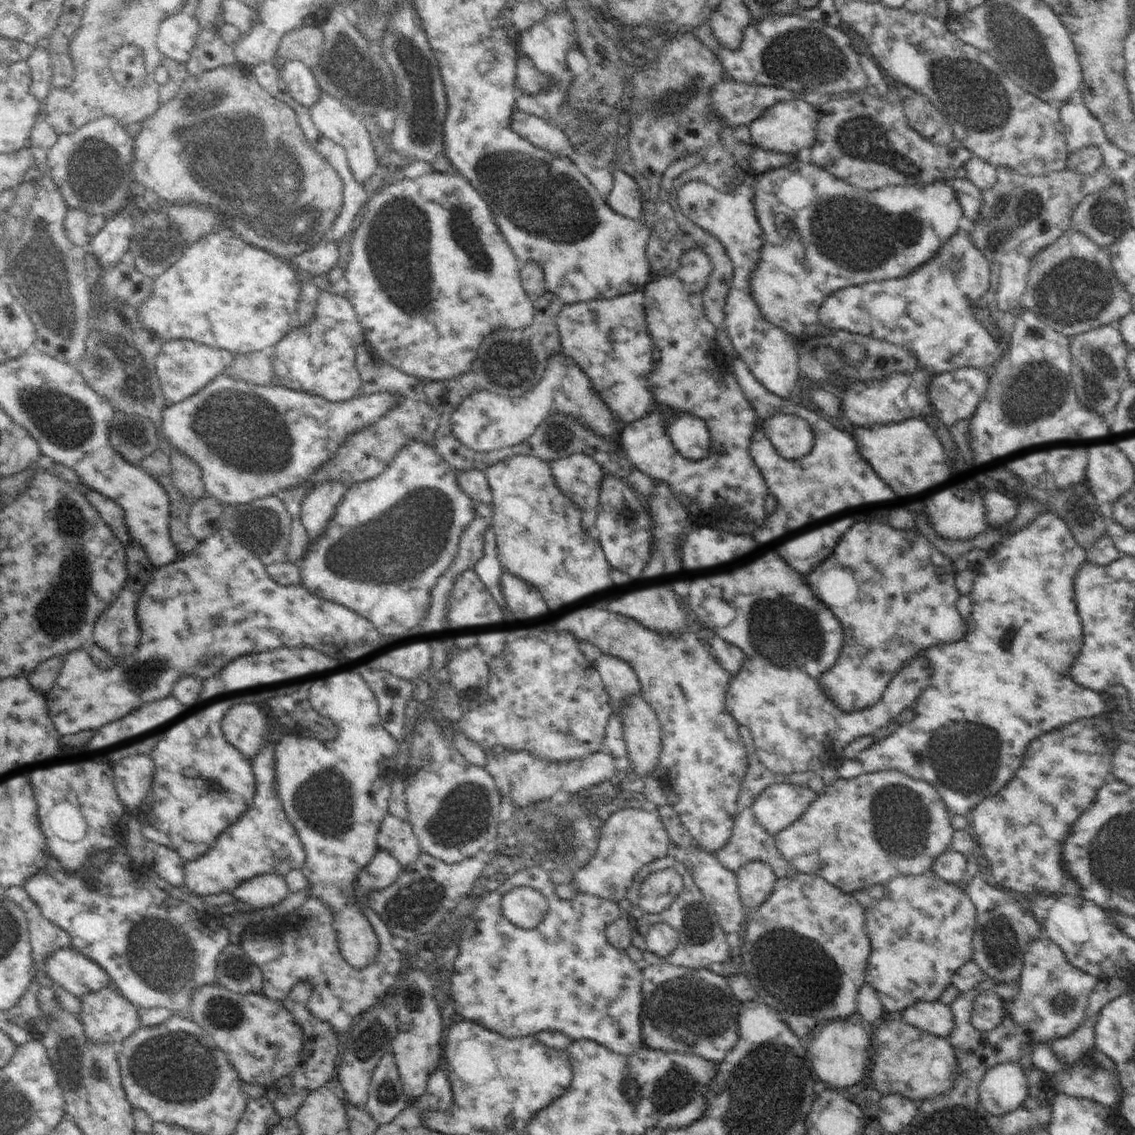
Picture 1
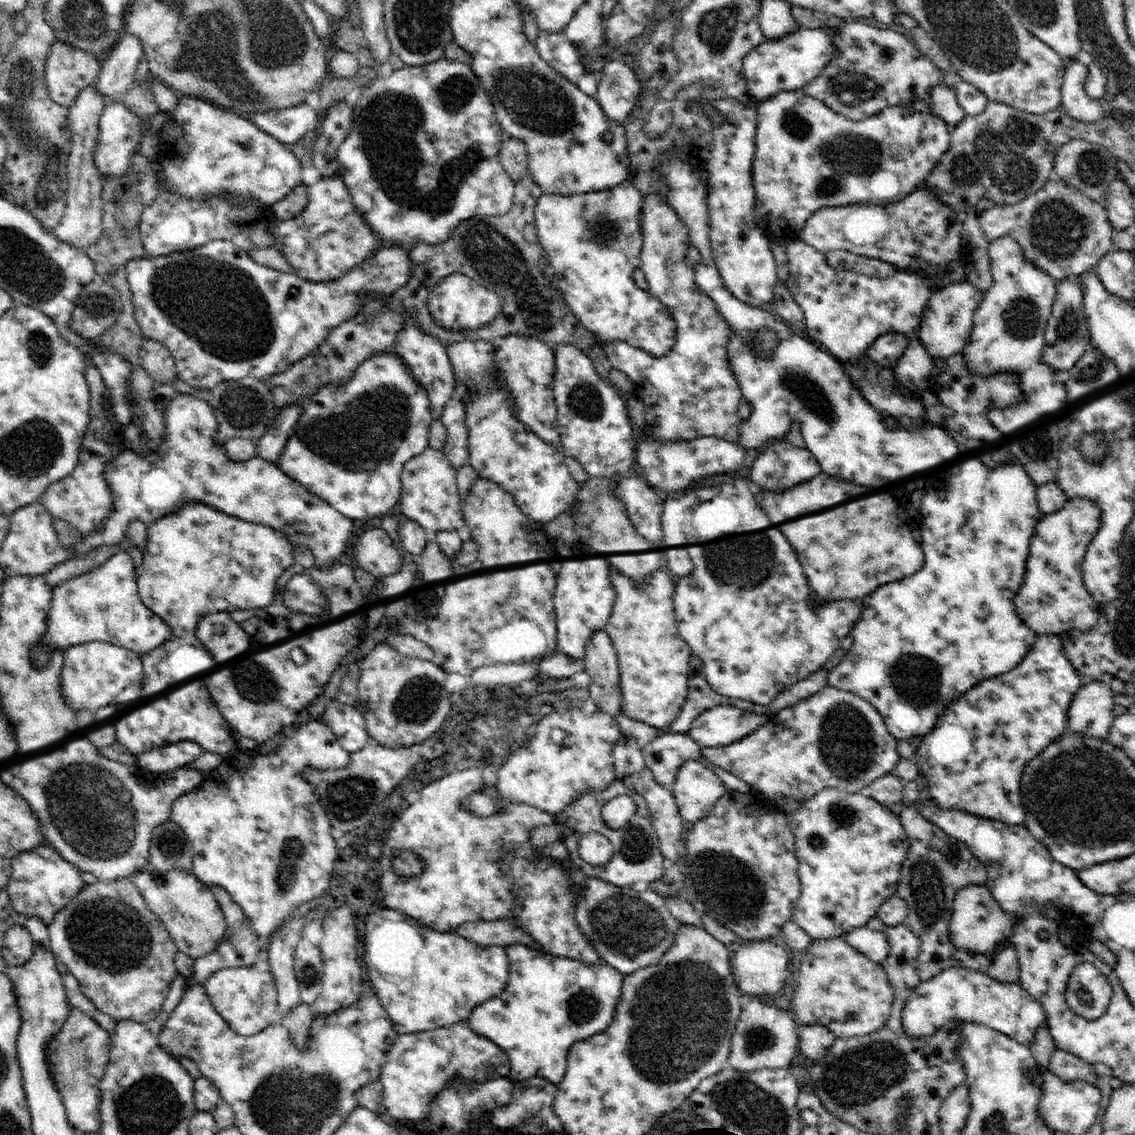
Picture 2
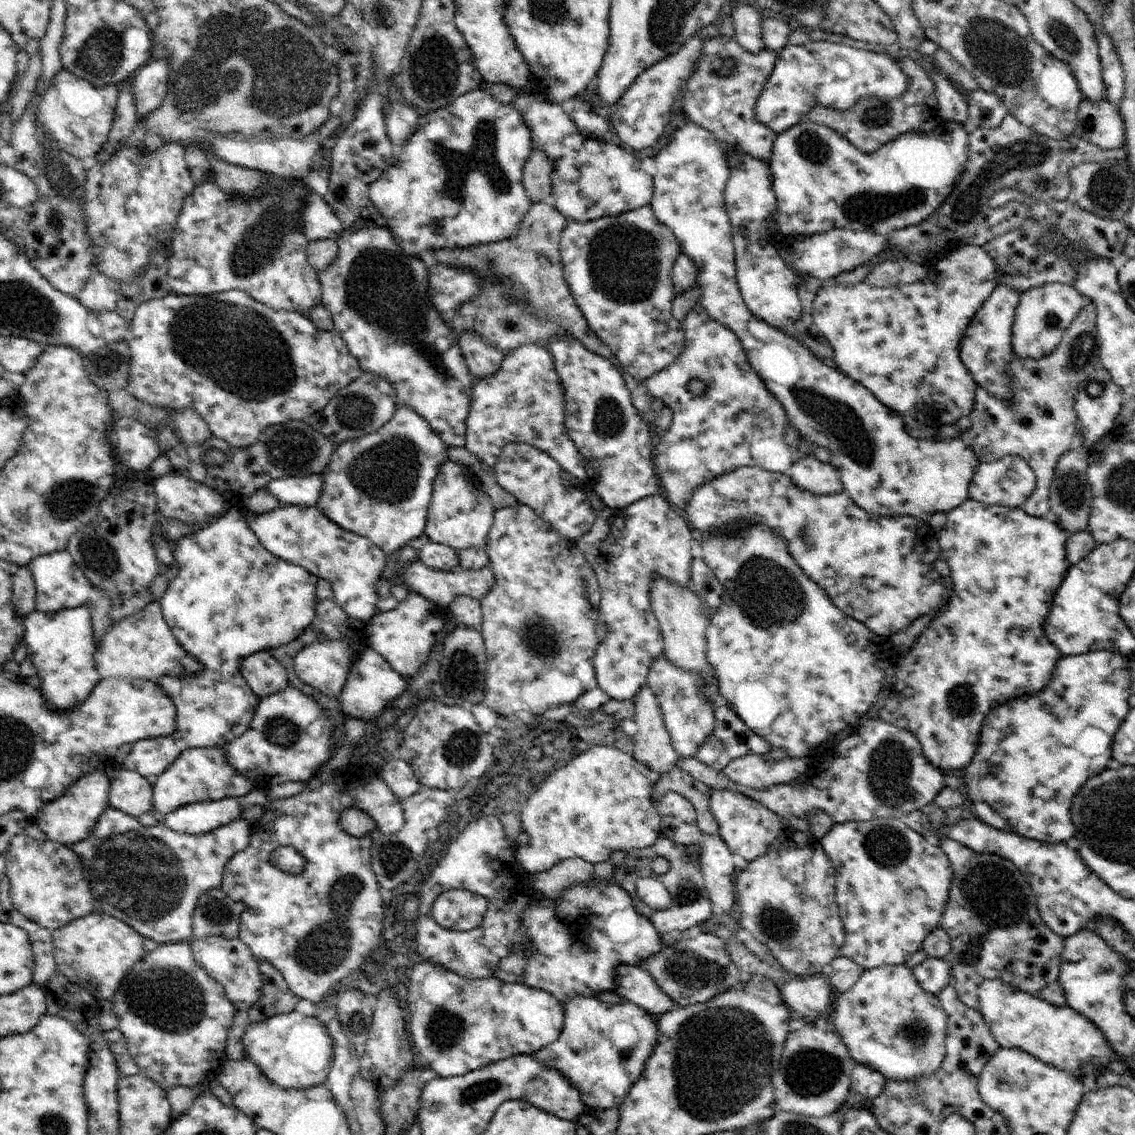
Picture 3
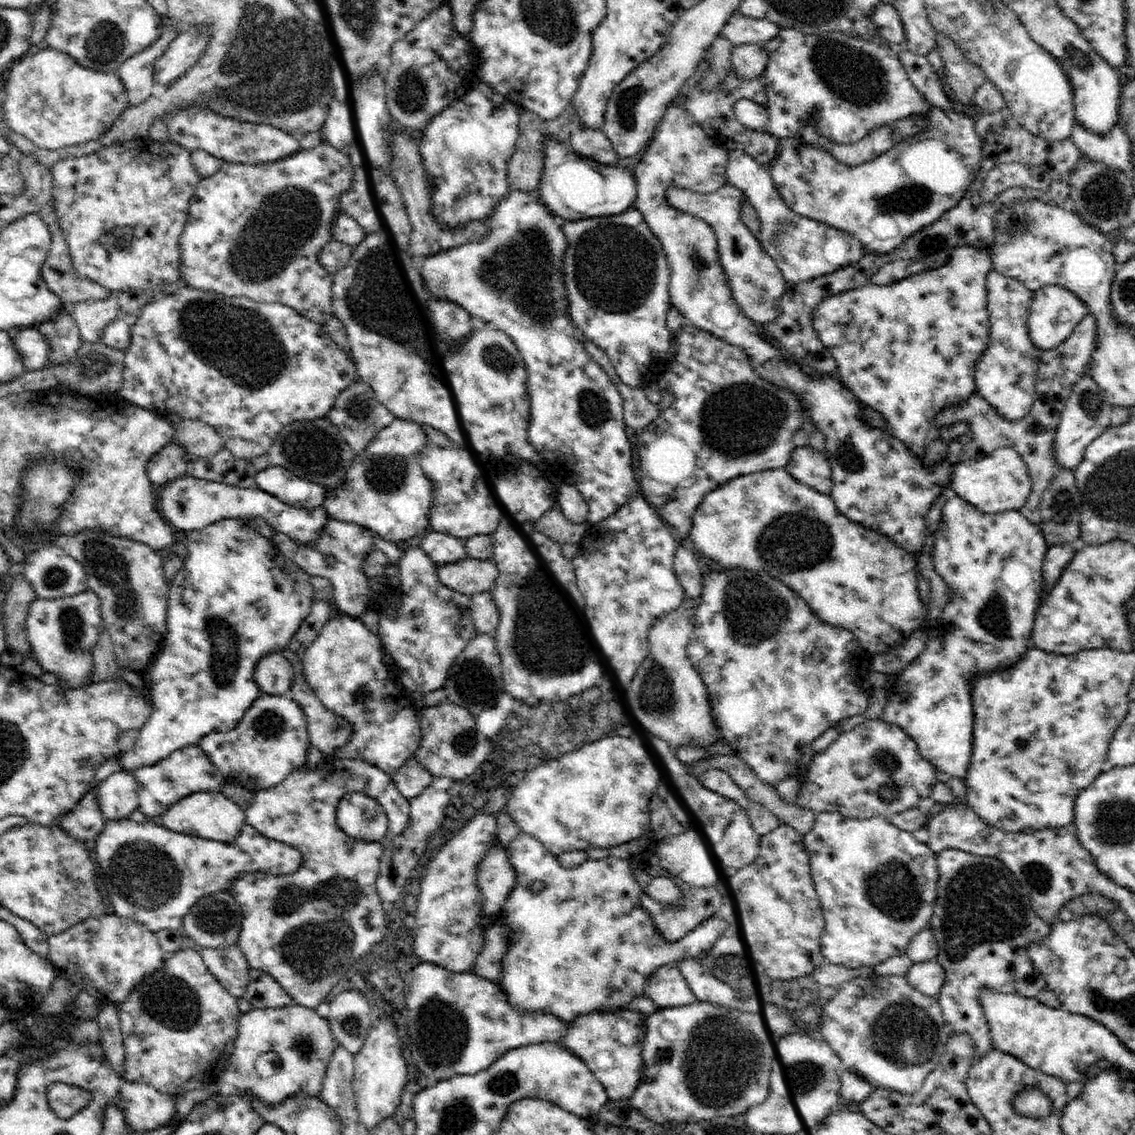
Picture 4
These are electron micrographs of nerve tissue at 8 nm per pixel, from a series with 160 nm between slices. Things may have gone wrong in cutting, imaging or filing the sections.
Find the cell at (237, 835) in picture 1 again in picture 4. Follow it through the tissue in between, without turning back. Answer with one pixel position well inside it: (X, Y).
(188, 771)

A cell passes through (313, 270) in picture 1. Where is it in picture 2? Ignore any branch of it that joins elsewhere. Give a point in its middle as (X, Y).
(289, 126)

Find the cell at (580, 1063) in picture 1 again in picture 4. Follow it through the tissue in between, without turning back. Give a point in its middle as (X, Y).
(611, 1042)

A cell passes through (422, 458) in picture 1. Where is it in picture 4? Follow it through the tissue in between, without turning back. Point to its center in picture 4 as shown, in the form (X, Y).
(385, 491)

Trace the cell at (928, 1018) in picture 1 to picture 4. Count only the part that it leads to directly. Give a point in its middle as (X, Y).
(928, 978)

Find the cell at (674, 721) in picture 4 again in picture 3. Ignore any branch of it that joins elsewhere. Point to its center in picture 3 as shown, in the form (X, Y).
(679, 612)

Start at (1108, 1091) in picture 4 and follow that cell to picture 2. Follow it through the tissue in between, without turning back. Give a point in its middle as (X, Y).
(1071, 1108)

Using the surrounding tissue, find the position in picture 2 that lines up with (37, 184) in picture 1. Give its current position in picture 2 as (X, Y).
(34, 42)

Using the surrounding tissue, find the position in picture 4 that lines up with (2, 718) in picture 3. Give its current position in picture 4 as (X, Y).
(5, 717)

